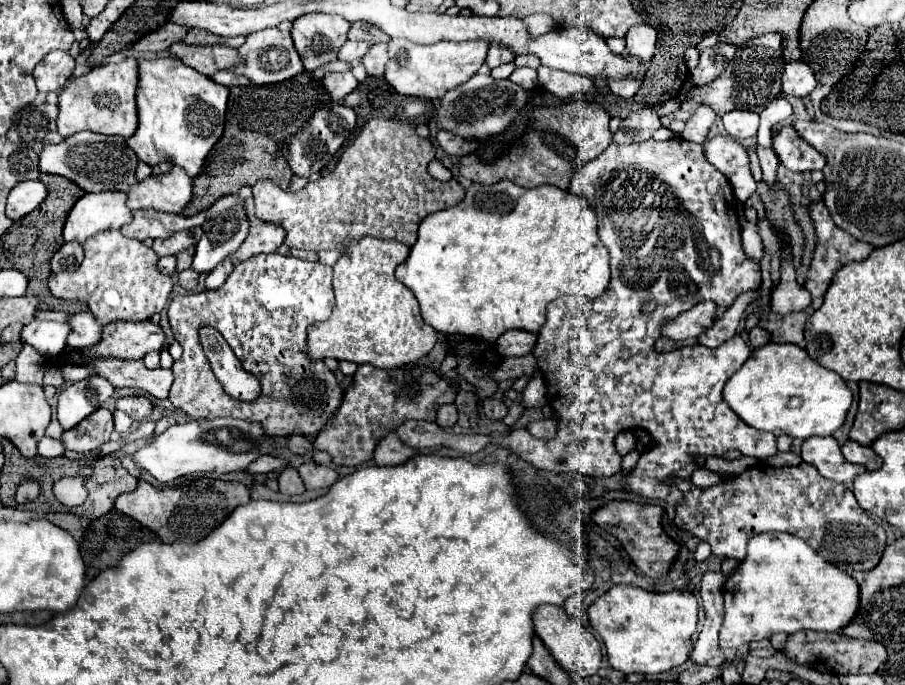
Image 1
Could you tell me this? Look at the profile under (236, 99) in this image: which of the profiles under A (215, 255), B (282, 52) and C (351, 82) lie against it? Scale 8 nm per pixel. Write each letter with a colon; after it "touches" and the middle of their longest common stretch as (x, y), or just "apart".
A: touches (219, 199)
B: touches (277, 82)
C: touches (327, 91)

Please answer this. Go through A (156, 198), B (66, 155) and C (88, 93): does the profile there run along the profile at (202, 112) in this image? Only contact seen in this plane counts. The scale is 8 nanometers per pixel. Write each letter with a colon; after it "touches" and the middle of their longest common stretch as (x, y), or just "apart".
A: touches (184, 171)
B: touches (132, 150)
C: touches (135, 100)

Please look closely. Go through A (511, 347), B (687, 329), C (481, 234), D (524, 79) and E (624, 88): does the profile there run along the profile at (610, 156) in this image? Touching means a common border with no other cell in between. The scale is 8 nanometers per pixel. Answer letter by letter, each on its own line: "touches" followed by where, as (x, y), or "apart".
A: touches (535, 343)
B: touches (687, 309)
C: touches (603, 246)
D: apart
E: apart

